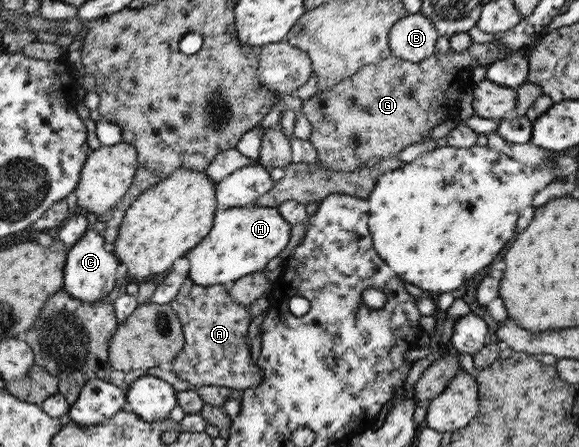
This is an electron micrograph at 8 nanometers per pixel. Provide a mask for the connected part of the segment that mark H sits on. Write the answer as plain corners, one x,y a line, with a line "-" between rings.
249,205
218,211
209,235
186,254
191,259
188,277
197,285
228,286
243,276
263,271
271,257
279,257
281,249
287,245
289,229
289,222
274,207

